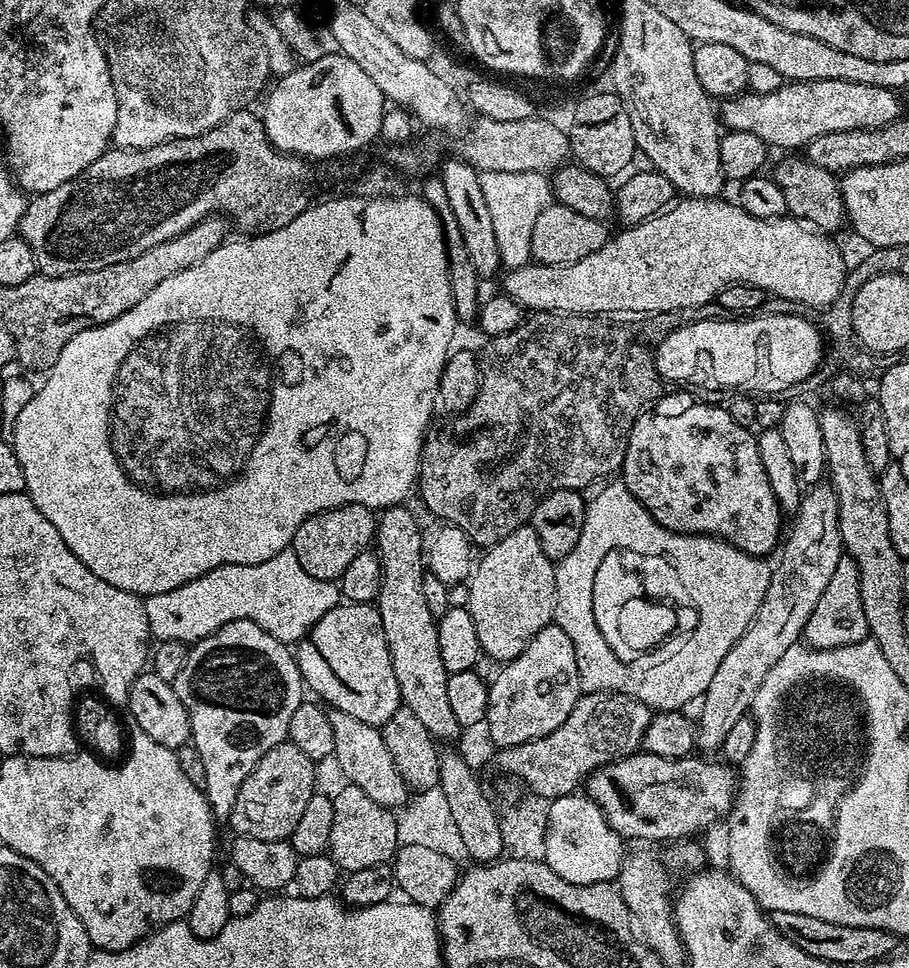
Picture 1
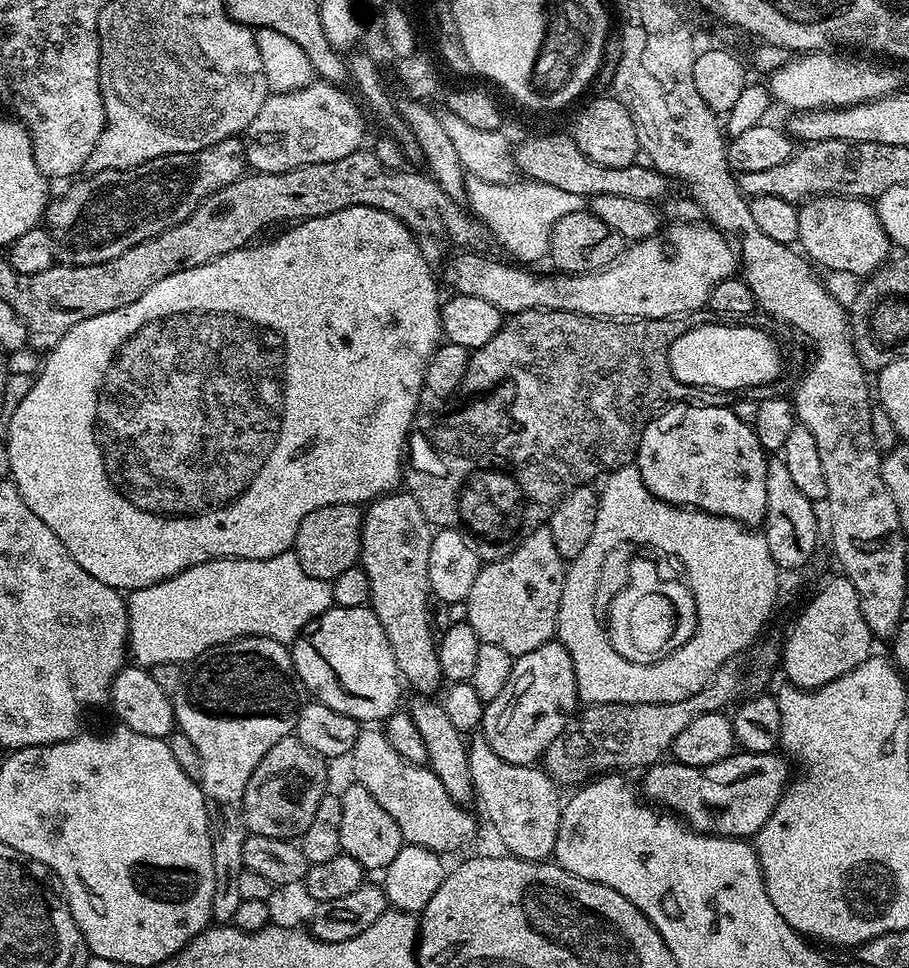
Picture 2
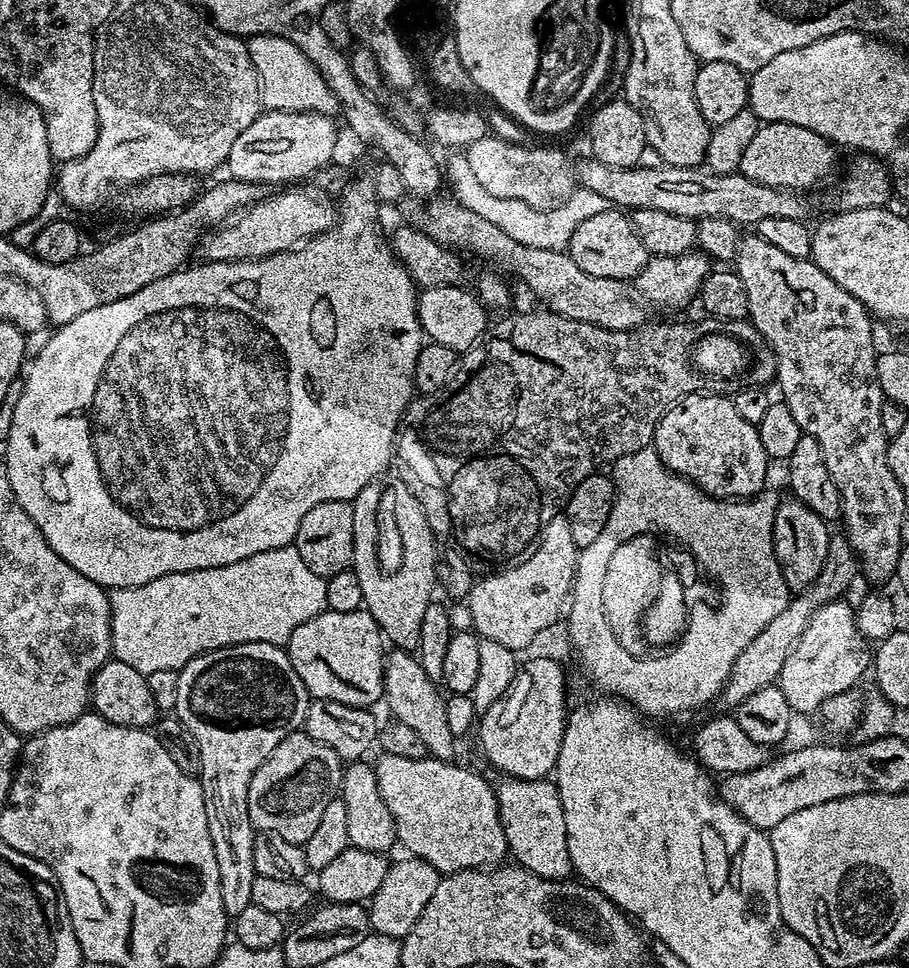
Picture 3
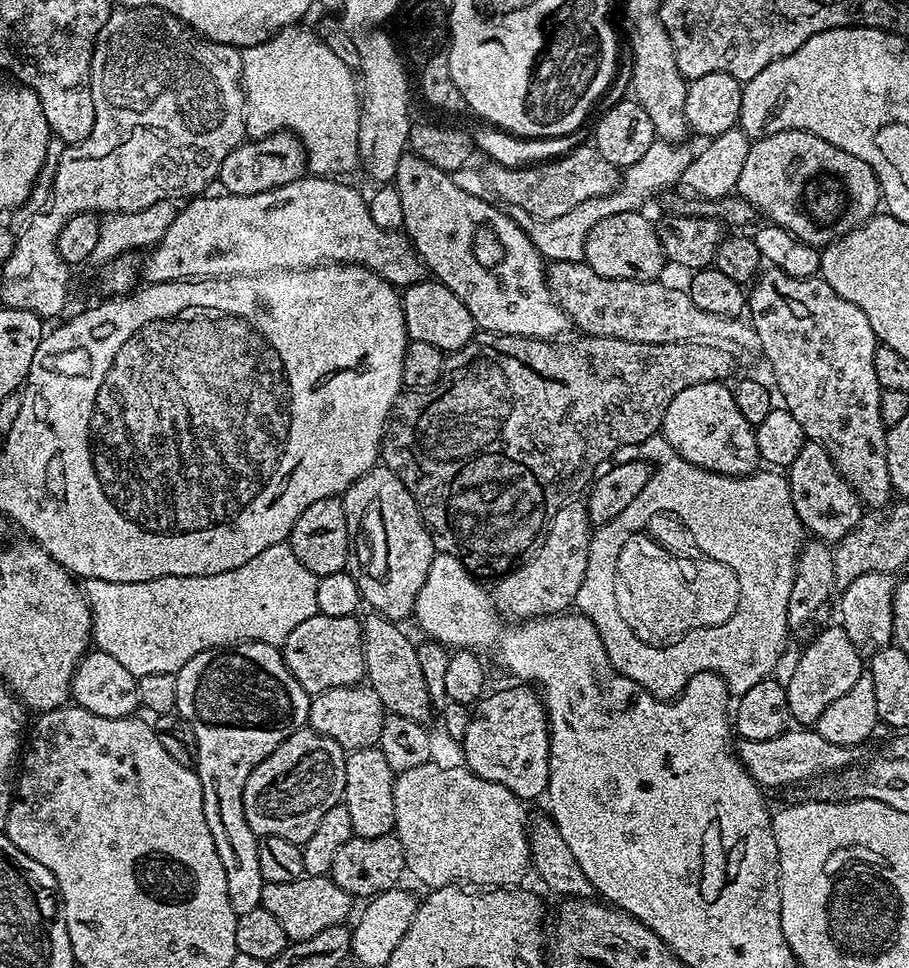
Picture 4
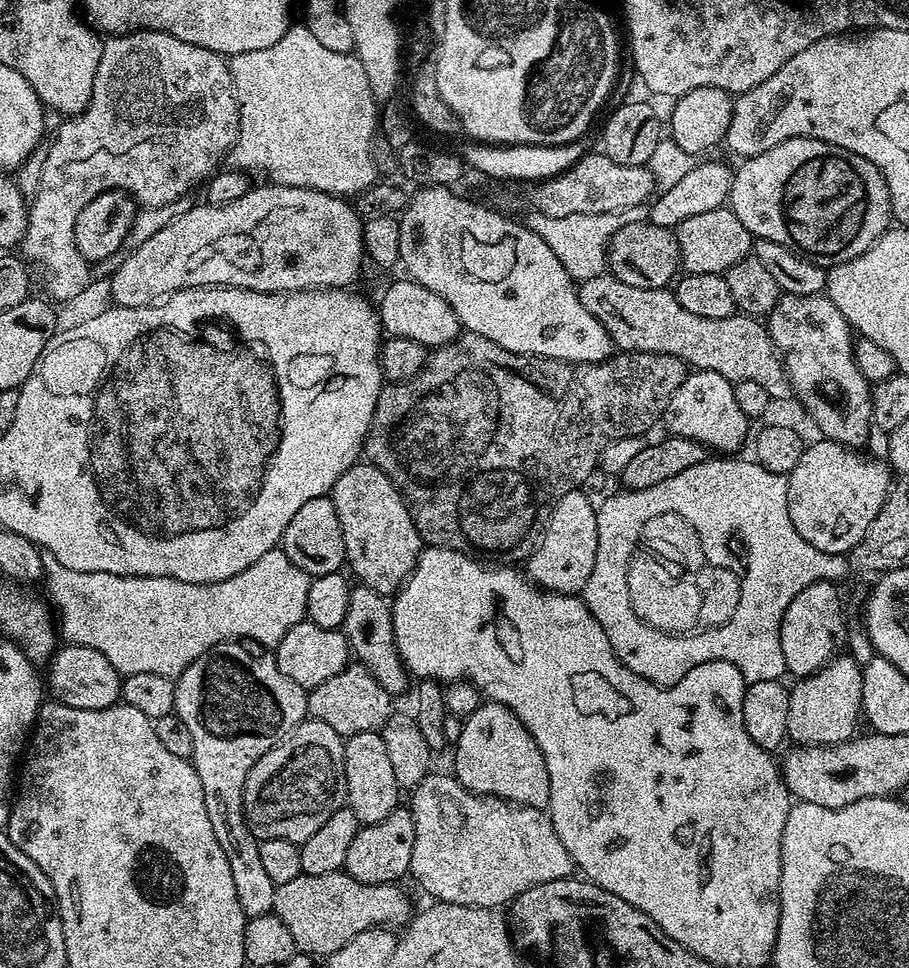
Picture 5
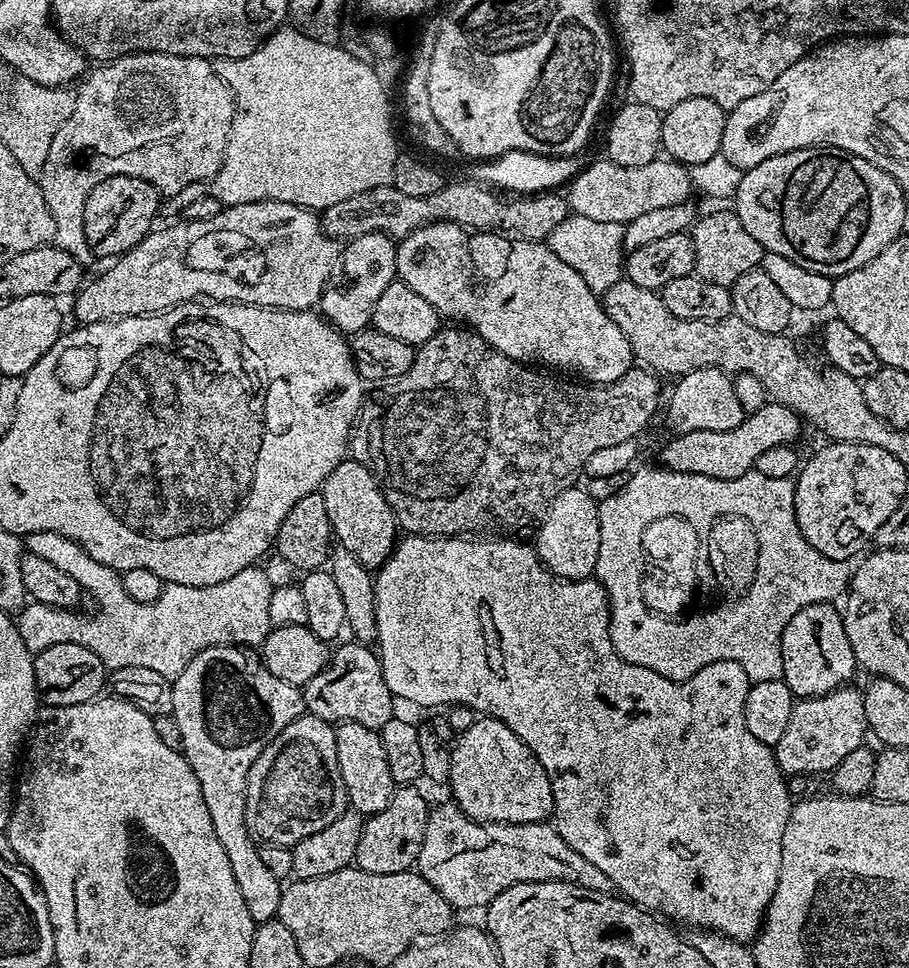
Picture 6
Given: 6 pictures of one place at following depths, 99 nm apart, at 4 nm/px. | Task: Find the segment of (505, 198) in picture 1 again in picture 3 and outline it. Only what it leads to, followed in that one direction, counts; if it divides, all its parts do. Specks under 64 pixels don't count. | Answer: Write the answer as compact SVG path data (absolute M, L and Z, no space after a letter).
M454 152L445 158L442 166L442 174L445 185L452 189L451 195L460 205L473 210L482 218L489 219L494 226L505 231L510 238L520 242L524 246L532 246L535 249L565 251L568 242L574 234L574 230L586 221L587 218L604 213L610 207L608 200L601 197L589 188L577 187L573 189L566 202L553 208L553 210L537 211L526 202L515 201L514 199L494 198L488 194L478 183L478 178L472 173L469 158L465 153Z

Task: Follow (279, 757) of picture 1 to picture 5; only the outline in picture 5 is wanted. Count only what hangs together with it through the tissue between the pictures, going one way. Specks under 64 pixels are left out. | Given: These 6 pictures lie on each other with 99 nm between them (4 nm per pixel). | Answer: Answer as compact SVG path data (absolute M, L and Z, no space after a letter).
M305 718L287 738L254 762L244 787L244 817L257 841L286 838L286 842L301 845L330 814L345 807L347 795L344 740L326 722Z

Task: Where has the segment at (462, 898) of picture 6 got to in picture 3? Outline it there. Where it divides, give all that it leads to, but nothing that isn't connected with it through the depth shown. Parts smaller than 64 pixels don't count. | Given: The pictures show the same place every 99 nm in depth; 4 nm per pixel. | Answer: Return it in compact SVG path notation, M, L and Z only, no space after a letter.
M384 752L374 760L374 775L378 790L382 792L382 802L390 809L396 827L396 839L404 844L405 853L420 860L430 862L442 874L465 872L471 868L491 869L509 855L506 834L499 818L499 803L496 789L488 785L476 772L459 768L456 762L434 760L426 755L421 760L398 758L398 754Z

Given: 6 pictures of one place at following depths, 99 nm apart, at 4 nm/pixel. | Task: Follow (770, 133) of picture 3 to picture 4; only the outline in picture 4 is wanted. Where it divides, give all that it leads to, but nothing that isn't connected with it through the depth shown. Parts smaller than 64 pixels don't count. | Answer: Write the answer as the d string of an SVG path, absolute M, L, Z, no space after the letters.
M786 130L752 141L750 154L746 154L746 162L742 166L742 175L738 177L736 192L750 202L759 215L761 212L765 221L784 228L794 234L794 238L821 250L877 215L882 204L880 183L874 170L870 170L862 158L854 158L854 154L846 154L846 150L838 150L830 146L830 142L802 130Z

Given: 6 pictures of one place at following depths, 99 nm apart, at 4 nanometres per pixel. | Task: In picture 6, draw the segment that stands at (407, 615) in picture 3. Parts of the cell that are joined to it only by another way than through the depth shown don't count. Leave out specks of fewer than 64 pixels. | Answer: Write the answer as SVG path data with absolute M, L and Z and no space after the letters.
M354 458L340 461L320 485L319 494L326 502L326 514L330 514L333 537L339 547L346 548L370 570L379 570L398 543L396 512L386 502L384 489L371 470Z

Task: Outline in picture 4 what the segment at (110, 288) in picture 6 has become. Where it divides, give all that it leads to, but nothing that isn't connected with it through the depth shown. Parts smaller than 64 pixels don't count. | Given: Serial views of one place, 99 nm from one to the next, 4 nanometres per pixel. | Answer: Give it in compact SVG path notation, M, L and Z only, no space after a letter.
M305 174L300 179L290 182L286 186L278 186L274 190L266 190L262 194L250 194L249 196L234 196L231 194L219 194L220 196L208 196L201 194L189 199L184 209L177 211L172 217L170 228L165 236L157 242L151 249L148 260L142 264L142 276L147 283L164 284L170 280L195 280L197 278L223 278L225 276L261 276L267 272L289 272L290 270L302 270L303 268L317 268L319 264L361 264L374 274L378 274L386 282L390 282L397 288L403 290L409 288L411 284L416 284L419 280L425 279L426 269L420 261L420 256L416 252L416 247L408 241L408 237L403 231L393 230L377 226L374 218L370 218L370 210L366 203L365 193L360 193L358 189L351 188L348 184L343 184L343 179L317 176L315 174Z

